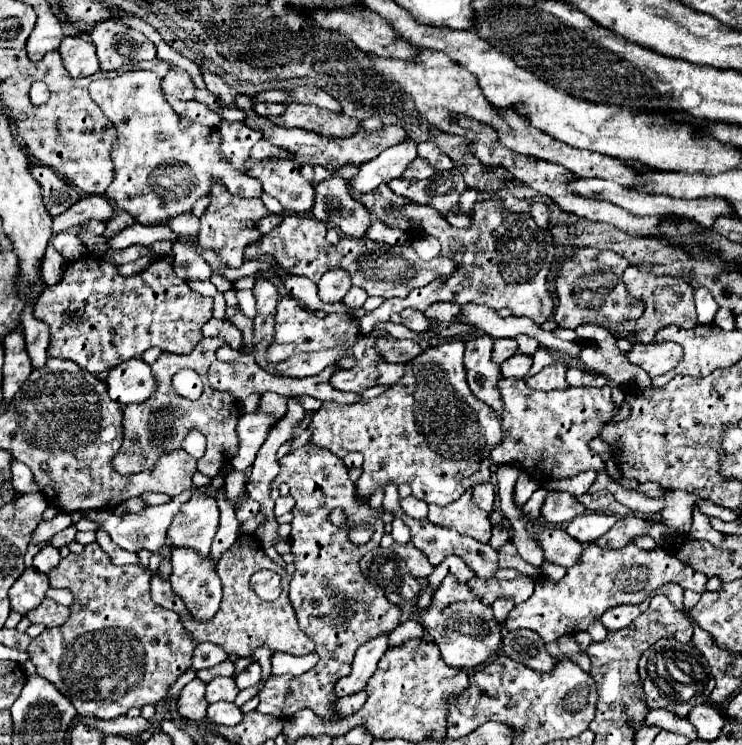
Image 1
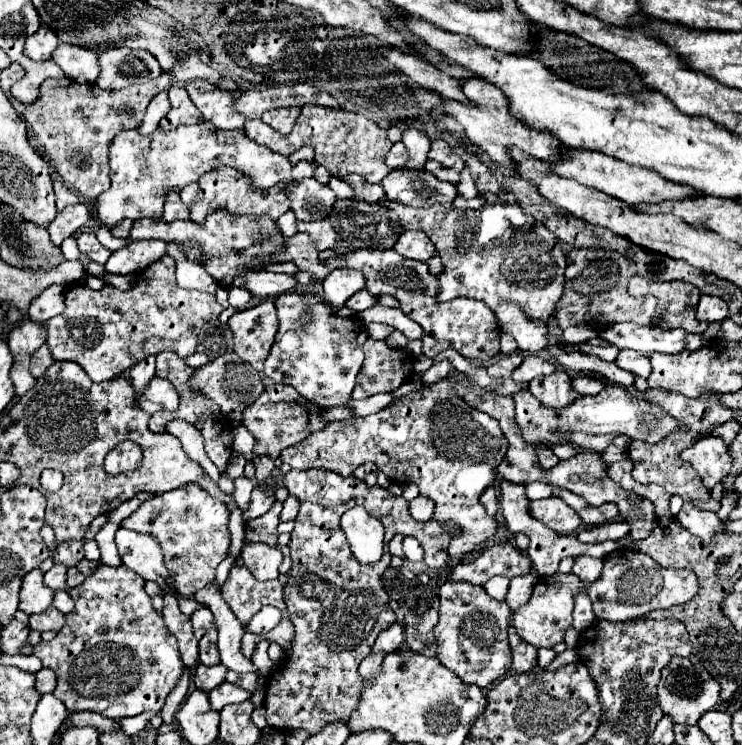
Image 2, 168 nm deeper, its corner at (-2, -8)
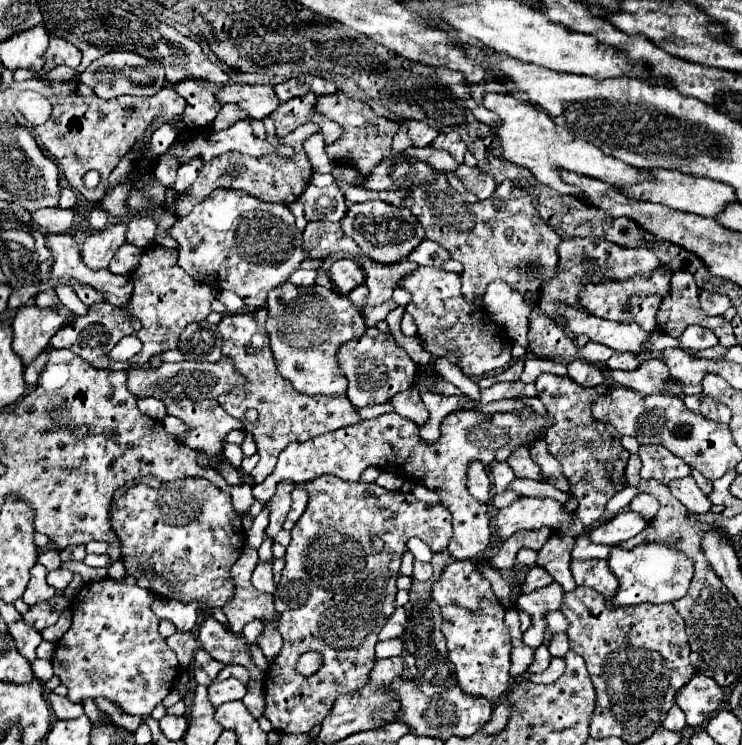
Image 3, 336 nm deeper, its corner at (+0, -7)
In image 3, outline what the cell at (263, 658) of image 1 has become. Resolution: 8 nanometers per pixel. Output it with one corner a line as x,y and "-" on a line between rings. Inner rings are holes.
272,622
264,624
264,630
262,630
262,634
258,636
258,642
256,642
256,644
260,646
260,650
264,652
264,656
266,656
268,660
274,660
274,658
280,654
282,638
280,638
276,626
272,626

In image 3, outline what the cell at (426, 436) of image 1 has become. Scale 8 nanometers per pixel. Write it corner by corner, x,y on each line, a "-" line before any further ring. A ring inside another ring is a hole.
456,410
448,414
440,426
442,436
430,448
420,448
422,444
418,436
418,426
408,422
408,418
400,418
398,414
384,414
372,420
364,420
360,426
340,428
322,436
316,436
312,442
292,442
280,454
276,470
266,478
262,484
254,484
254,498
262,500
264,504
272,498
274,488
282,480
292,480
296,484
310,482
318,476
332,474
346,482
358,482
360,474
368,466
380,466
386,472
392,472
412,484
424,484
426,488
434,490
440,496
440,502
452,514
454,526
454,542
448,544
450,556
456,560
470,560
476,558
490,542
490,520
488,520
488,506
478,502
470,496
466,482
466,468
472,458
480,462
494,462
506,460
514,450
522,446
530,446
540,438
540,434
554,424
552,418
540,416
532,410
530,414
522,412
502,412
494,416
486,416
482,412
462,412

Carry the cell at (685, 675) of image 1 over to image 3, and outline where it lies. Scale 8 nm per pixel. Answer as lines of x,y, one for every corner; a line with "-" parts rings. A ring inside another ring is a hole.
696,674
684,690
676,696
676,704
686,712
688,726
696,728
702,726
710,714
720,706
722,702
722,688
716,684
714,678
708,678
704,674

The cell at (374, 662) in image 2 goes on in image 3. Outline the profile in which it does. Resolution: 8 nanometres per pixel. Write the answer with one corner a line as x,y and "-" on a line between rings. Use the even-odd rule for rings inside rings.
396,638
396,640
384,640
376,644
376,658
392,658
392,656
400,656
404,652
404,640

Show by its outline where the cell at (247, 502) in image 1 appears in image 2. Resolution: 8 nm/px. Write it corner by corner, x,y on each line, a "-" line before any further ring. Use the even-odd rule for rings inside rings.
238,477
238,479
234,479
234,485
236,485
236,489
234,489
236,505
242,511
248,511
248,507
250,507
250,493
254,489
254,481
250,481
246,477

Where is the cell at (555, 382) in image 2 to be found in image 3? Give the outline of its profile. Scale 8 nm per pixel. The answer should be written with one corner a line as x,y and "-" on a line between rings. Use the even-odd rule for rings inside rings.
542,374
536,380
538,398
542,400
548,414
556,420
556,424
546,432
548,450
564,468
564,476
570,482
570,494
580,504
576,510
576,518
586,528
590,528
594,522
602,518
606,502
626,486
624,468
628,464
630,452
620,444
620,432
616,432
614,426
596,420
590,410
596,396
606,394
610,388
610,384
584,388
572,382
568,376
554,374

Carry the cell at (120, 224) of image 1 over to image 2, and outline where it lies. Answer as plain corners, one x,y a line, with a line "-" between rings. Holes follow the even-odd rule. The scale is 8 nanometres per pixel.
214,211
206,217
204,225
196,225
194,221
154,221
154,219
138,219
130,229
130,239
194,239
206,255
210,255
210,263
206,263
206,271
212,279
224,281
224,287
242,287
242,279
238,279
238,271
256,271
258,267
250,263
252,257
258,257
260,263
268,263
270,255
282,247
284,237
280,235
276,221
270,219
250,219
250,217
230,217
226,211

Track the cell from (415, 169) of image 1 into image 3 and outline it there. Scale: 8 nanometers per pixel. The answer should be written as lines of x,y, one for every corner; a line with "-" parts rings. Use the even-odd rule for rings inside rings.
463,163
456,168
456,174
462,178
466,190
476,194
480,200
492,196
492,190
494,190
496,182
490,174
486,174
486,172
483,174
477,166
469,167

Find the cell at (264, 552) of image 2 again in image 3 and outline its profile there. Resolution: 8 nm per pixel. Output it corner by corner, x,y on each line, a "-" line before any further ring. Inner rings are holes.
266,562
266,564
258,564
254,574
252,574
252,584
254,588
258,588
260,592
266,592
266,594
272,594
274,592
274,580
272,580
272,562

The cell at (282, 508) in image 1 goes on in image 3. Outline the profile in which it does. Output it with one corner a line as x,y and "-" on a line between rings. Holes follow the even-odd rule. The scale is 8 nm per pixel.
298,486
298,488
292,492
292,510
290,510
288,518
290,518
292,522
296,522
296,520
302,516
302,512
306,510
306,504
308,504
308,492
306,492
302,486

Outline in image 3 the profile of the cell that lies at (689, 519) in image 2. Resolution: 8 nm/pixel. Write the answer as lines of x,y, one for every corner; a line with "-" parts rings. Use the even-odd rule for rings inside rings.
686,476
686,478
678,478
678,480
672,480
668,484
672,496
676,500
680,500
692,514
706,514
710,510
710,500
708,496
696,486
694,478
692,476

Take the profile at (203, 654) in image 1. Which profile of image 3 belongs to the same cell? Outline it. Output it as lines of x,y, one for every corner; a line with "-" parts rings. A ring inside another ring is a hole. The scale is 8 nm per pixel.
214,616
204,618
204,622
198,628
198,640
202,648
216,660
226,664
242,664
250,672
250,680
262,682
264,672
252,662
250,656
250,642
242,636
232,634
226,630

